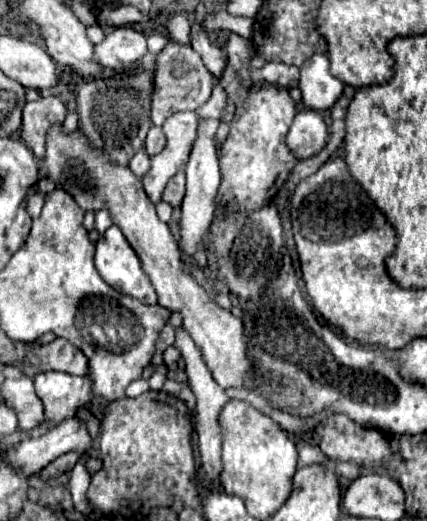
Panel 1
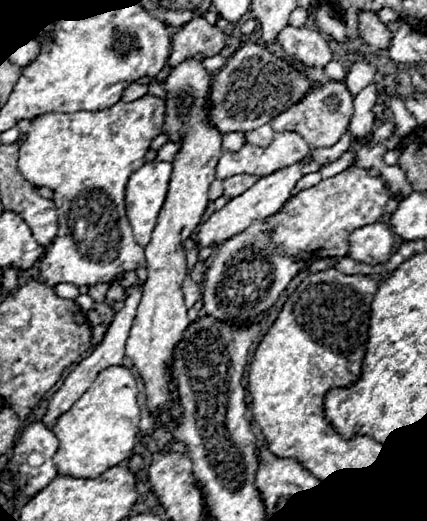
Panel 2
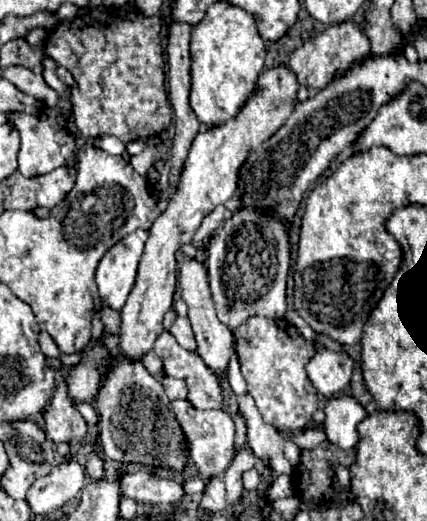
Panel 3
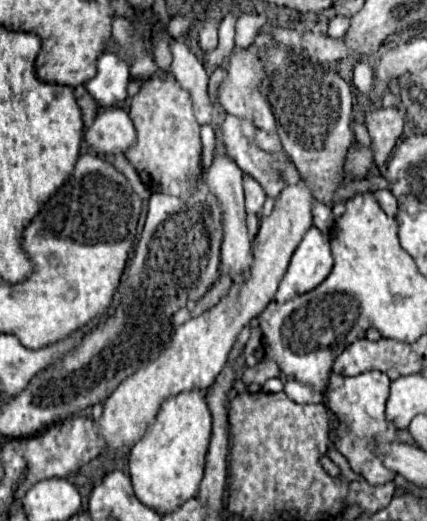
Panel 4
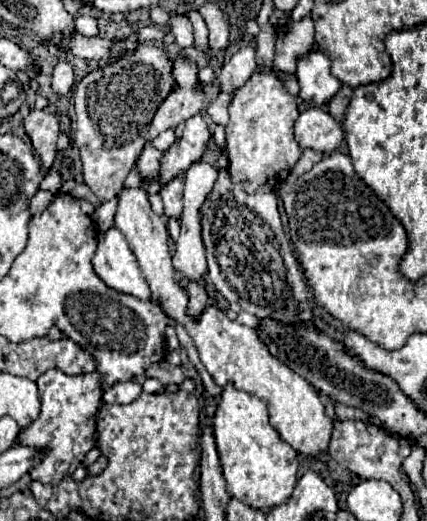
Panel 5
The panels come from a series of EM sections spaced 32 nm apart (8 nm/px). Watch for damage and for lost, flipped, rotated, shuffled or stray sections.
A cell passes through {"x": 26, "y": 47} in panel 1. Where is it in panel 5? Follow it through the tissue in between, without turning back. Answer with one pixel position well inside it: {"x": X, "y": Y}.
{"x": 8, "y": 52}

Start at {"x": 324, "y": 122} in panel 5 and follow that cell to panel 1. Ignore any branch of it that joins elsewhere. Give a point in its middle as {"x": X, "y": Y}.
{"x": 308, "y": 134}

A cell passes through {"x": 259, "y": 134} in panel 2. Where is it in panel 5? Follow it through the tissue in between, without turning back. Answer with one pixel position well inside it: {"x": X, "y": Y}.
{"x": 164, "y": 143}

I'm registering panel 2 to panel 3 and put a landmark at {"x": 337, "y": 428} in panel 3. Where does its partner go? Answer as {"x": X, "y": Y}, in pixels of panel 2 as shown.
{"x": 414, "y": 205}

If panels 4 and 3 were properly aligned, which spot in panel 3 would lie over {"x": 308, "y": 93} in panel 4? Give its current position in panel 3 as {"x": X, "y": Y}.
{"x": 144, "y": 441}

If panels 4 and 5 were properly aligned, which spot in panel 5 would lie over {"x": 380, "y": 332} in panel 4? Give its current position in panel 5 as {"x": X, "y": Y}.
{"x": 46, "y": 332}

